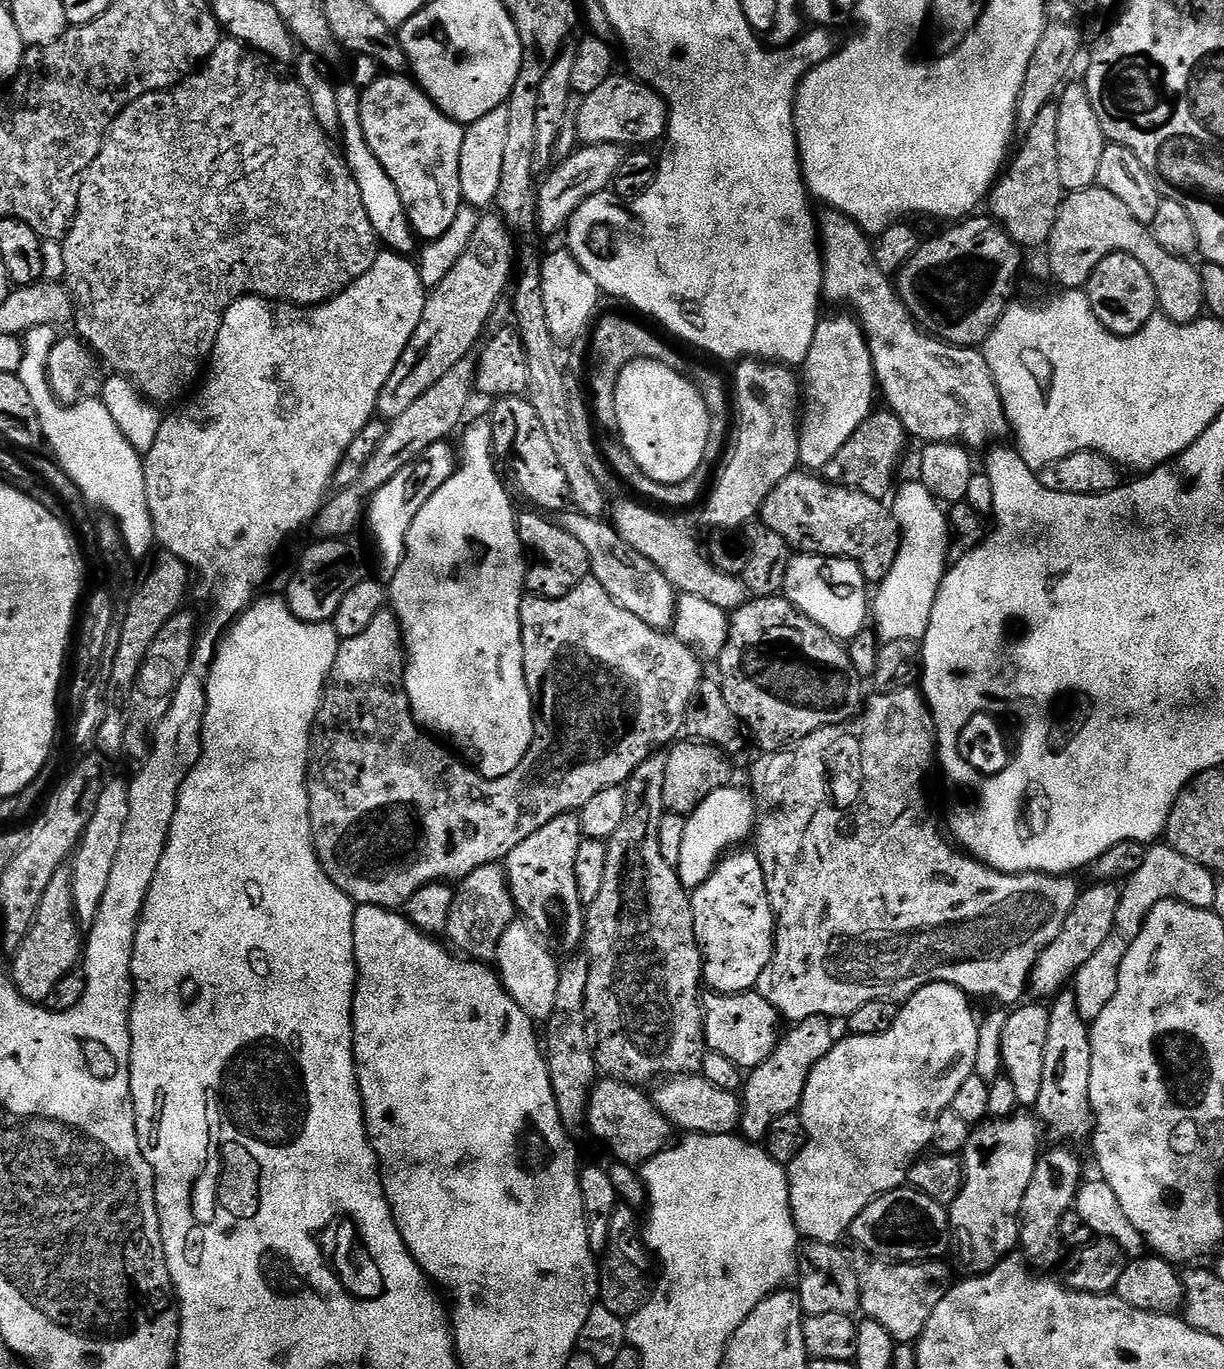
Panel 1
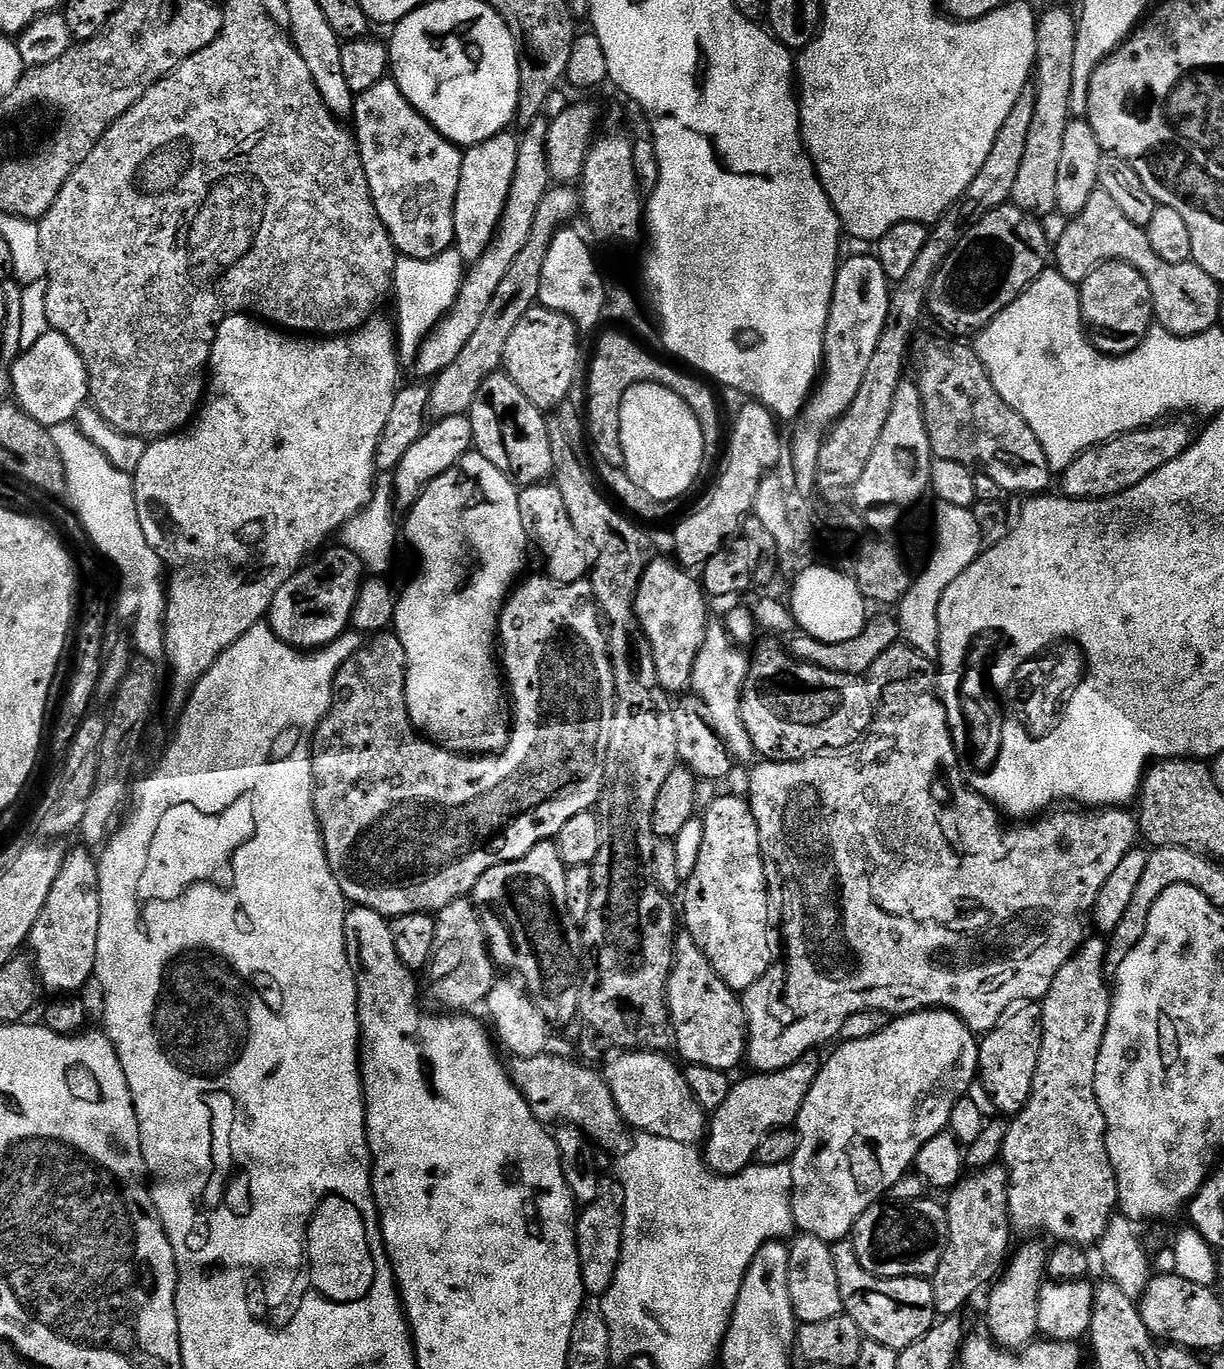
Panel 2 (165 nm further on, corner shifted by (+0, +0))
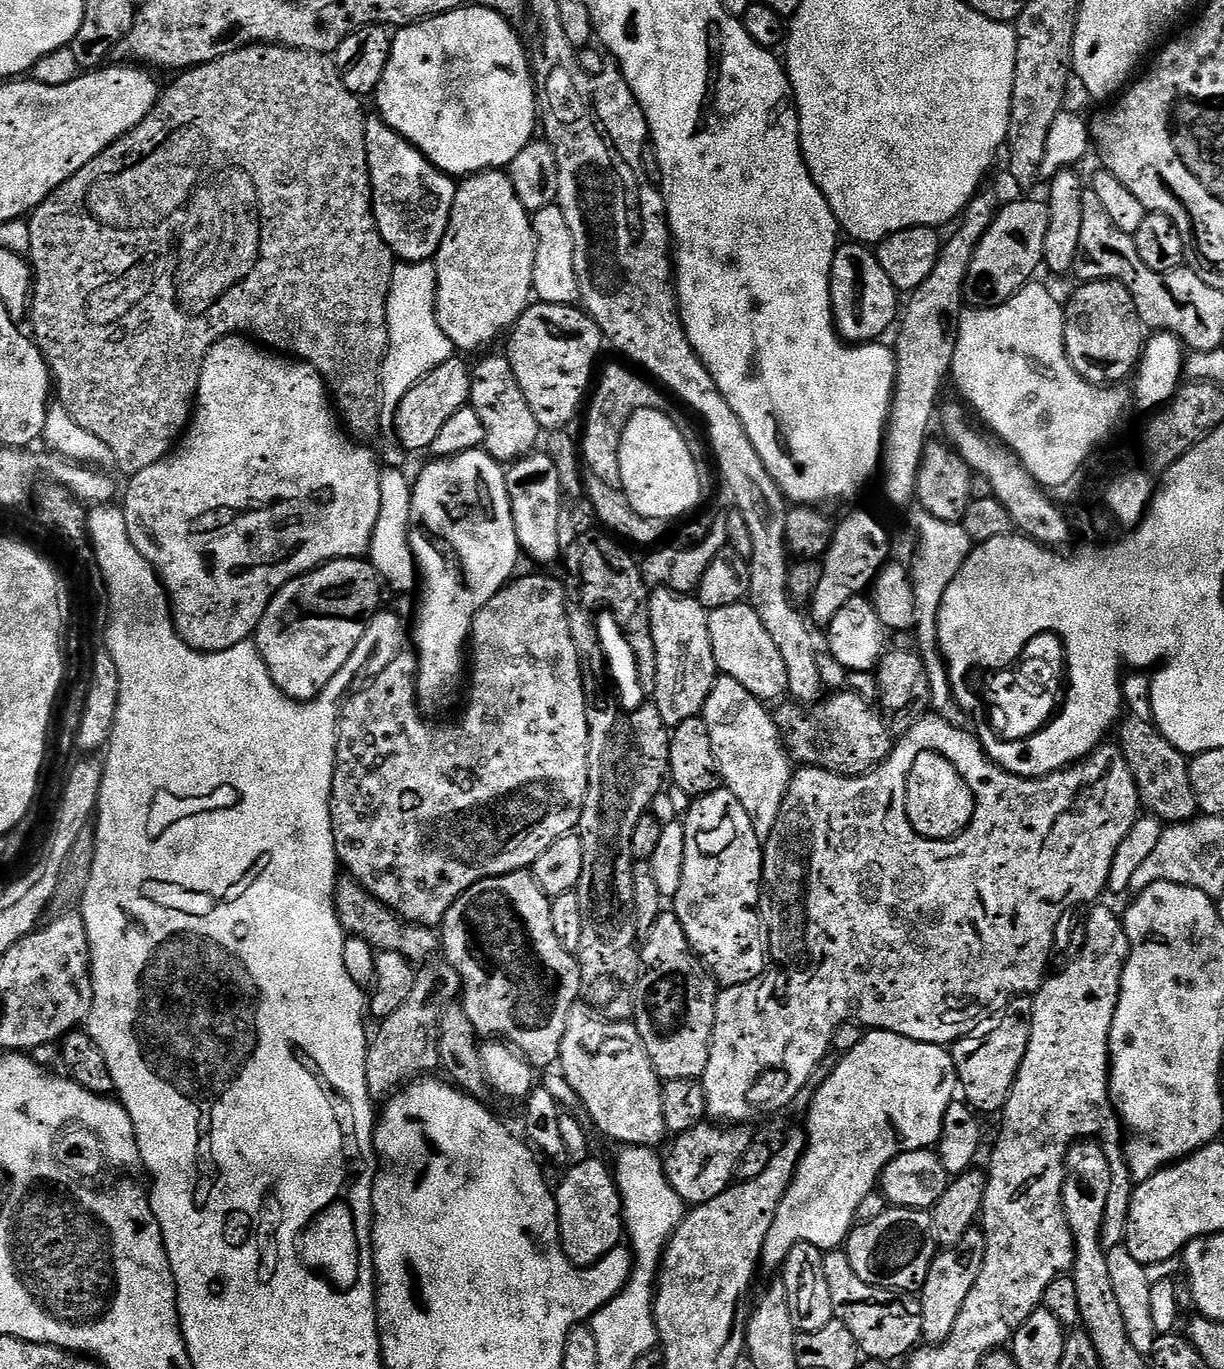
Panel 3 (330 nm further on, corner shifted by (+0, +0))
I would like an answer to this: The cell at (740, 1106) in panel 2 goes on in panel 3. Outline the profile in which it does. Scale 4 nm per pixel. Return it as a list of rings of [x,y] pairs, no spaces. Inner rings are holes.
[[[705,1122],[694,1130],[679,1133],[673,1139],[676,1141],[673,1142],[668,1157],[663,1157],[663,1168],[670,1186],[685,1205],[705,1204],[710,1202],[710,1198],[718,1198],[718,1194],[732,1187],[736,1180],[738,1158],[742,1158],[742,1154],[746,1154],[754,1142],[754,1136],[748,1131],[744,1126],[717,1126]]]

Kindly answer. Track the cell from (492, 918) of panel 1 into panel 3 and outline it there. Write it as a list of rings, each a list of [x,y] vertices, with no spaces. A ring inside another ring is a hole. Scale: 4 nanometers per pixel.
[[[428,962],[423,965],[416,973],[416,985],[413,987],[413,990],[410,992],[410,996],[406,999],[406,1002],[399,1006],[398,1010],[394,1011],[394,1014],[390,1014],[388,1017],[381,1019],[379,1021],[378,1026],[380,1029],[377,1030],[376,1036],[375,1032],[374,1035],[371,1037],[370,1043],[368,1045],[368,1057],[366,1058],[366,1082],[368,1083],[368,1093],[372,1095],[373,1101],[376,1102],[384,1102],[387,1101],[389,1096],[396,1095],[397,1092],[400,1091],[401,1087],[407,1085],[409,1082],[415,1082],[425,1074],[432,1074],[440,1068],[440,1055],[438,1054],[438,1042],[436,1039],[440,1037],[440,1017],[444,1015],[444,1009],[449,1007],[453,1003],[452,1000],[461,995],[462,989],[460,987],[460,975],[456,972],[455,967],[447,962],[441,962],[441,964],[432,964],[436,962]]]

